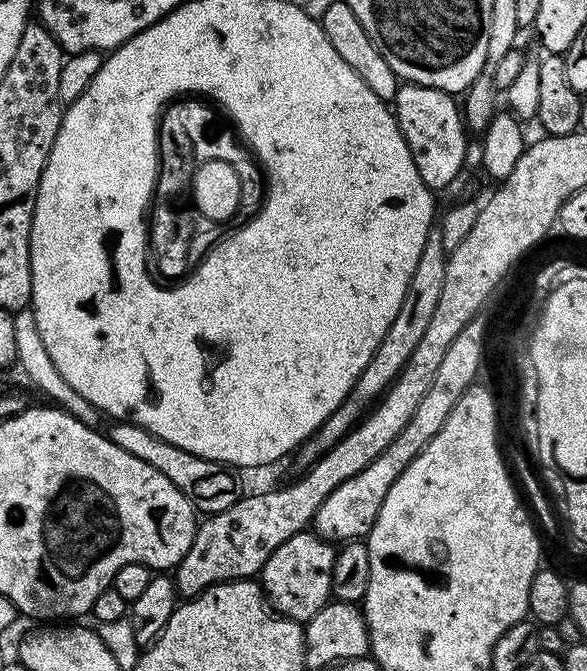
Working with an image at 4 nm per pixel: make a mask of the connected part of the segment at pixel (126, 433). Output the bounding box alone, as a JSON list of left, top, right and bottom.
[106,420,242,514]

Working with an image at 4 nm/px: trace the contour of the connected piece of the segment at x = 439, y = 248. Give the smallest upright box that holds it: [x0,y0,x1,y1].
[298,226,449,466]

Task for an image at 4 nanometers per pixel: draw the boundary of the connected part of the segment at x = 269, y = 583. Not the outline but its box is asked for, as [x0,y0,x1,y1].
[260,530,337,622]

